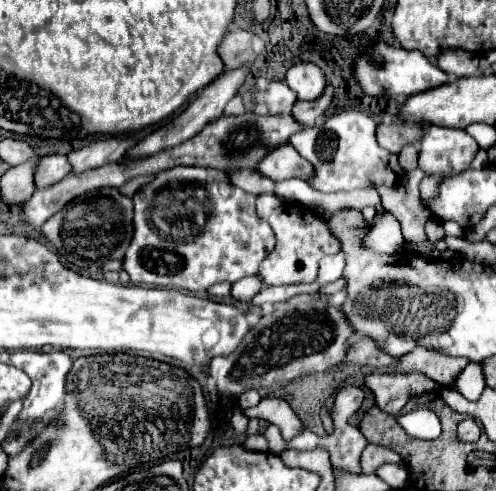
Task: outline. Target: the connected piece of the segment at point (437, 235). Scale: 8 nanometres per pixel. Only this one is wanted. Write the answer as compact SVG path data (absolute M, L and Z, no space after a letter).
M430 218L428 224L426 224L426 236L430 242L440 242L446 238L446 232L442 228L442 224L436 220L436 218Z

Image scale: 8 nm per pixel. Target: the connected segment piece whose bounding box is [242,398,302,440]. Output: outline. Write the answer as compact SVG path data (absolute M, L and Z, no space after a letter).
M264 398L258 406L242 410L242 412L246 418L264 418L270 424L280 426L281 433L284 434L286 440L294 438L302 430L302 422L292 412L288 402L282 398Z

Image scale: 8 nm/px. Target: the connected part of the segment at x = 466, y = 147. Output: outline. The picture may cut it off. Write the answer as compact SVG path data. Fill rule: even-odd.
M440 126L424 128L426 134L420 142L418 158L418 166L424 170L424 174L446 180L470 170L470 164L480 146L466 130Z

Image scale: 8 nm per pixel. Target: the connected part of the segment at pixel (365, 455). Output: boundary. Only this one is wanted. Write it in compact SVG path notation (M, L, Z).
M368 444L362 452L360 468L362 468L362 474L374 474L378 470L378 466L388 464L388 462L402 462L402 456L384 448L384 446Z

